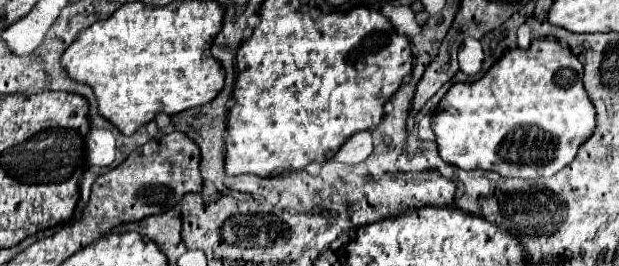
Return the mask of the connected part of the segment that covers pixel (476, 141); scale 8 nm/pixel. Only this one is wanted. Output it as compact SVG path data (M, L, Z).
M544 38L544 40L534 40L530 44L530 48L526 48L526 50L522 50L522 48L506 50L480 80L452 84L448 88L448 92L444 94L444 98L440 100L438 112L432 116L432 130L436 134L440 158L462 170L492 170L492 172L498 172L500 176L508 176L508 178L512 178L512 176L518 176L518 178L542 178L544 176L544 178L548 178L556 172L560 172L564 166L568 166L574 160L578 146L594 132L594 126L596 126L596 110L588 98L588 92L584 90L582 74L584 74L584 66L578 60L578 56L568 46L562 46L558 40Z

